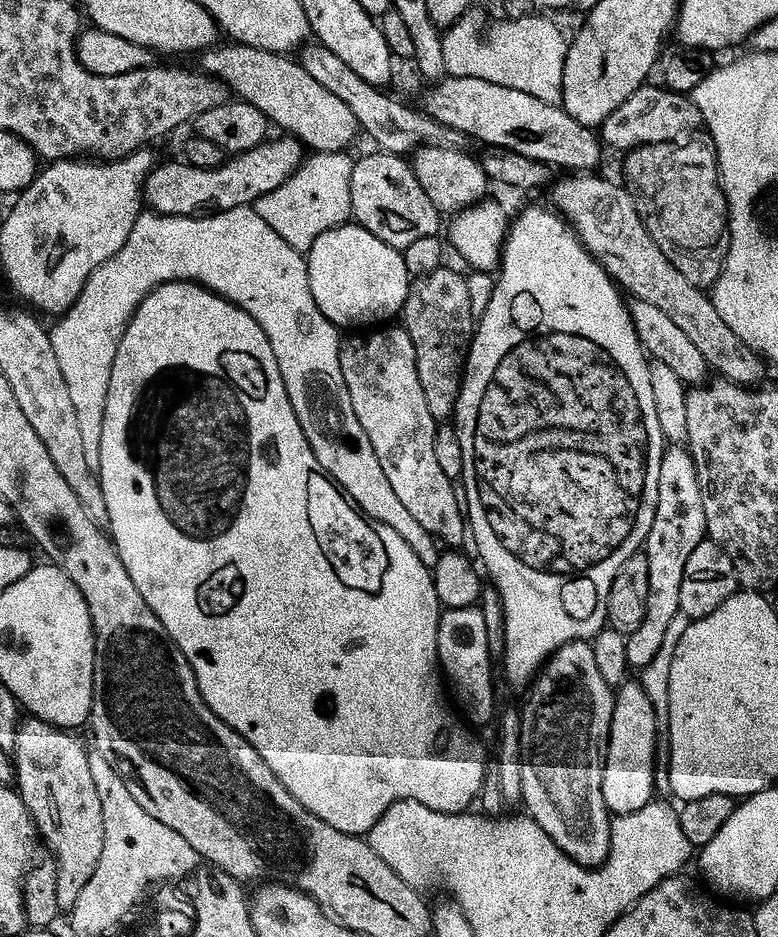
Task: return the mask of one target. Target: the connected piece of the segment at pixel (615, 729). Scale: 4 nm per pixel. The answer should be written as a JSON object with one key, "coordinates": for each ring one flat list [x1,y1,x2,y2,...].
{"coordinates":[[625,679,624,683,615,689,612,697,608,753,602,770,602,798,606,798,606,806,612,816,642,810,642,806,654,799,657,743,654,706,646,690,642,690,639,679]]}

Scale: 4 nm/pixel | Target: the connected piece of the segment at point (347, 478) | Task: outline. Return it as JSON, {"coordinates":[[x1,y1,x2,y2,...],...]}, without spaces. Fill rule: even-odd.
{"coordinates":[[247,205,228,211,215,211,202,217,161,216,151,210,141,211,122,250,118,250,118,254,114,254,93,270,78,298,57,319,60,321,54,326,51,325,48,337,54,346,58,366,62,369,62,378,66,378,66,386,70,386,70,399,74,401,74,411,82,433,82,454,86,454,86,463,95,469,100,467,104,403,106,390,110,386,110,366,114,362,118,342,144,295,171,280,189,280,201,284,204,288,226,297,240,309,246,310,258,322,270,341,271,350,274,351,282,382,286,386,286,394,290,398,290,406,321,468,349,497,365,496,364,501,358,504,358,508,368,519,377,520,398,530,398,534,402,534,402,538,410,542,427,541,428,532,422,530,422,526,418,526,418,522,410,515,410,510,402,506,398,494,390,490,390,481,382,471,378,454,374,454,374,446,370,446,366,430,362,430,358,418,354,418,354,410,350,406,350,392,342,377,340,362,342,342,340,337,338,338,339,331,337,325,329,322,321,314,317,303,314,302,309,286,307,259,303,253,294,250,288,242,275,234,274,230,259,218,256,210]]}

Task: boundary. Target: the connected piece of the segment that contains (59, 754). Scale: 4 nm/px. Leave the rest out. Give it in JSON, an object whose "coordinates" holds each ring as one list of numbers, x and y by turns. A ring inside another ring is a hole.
{"coordinates":[[37,716,21,719,16,726,15,746,10,749,16,765,14,787,19,792,22,802,32,815,39,839,44,840,47,851,57,864,57,906,60,910,70,910,82,891,82,886,90,881,94,868,98,865,103,846,103,818,101,799,98,798,97,787,94,786,93,775,90,774,88,748,86,744,71,731,56,728,40,720]]}

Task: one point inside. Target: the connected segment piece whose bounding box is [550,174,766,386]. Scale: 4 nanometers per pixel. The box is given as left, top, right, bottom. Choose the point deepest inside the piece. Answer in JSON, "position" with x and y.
{"position":[602,214]}

